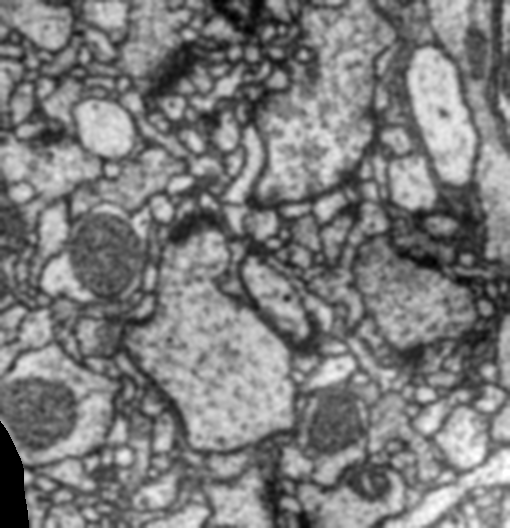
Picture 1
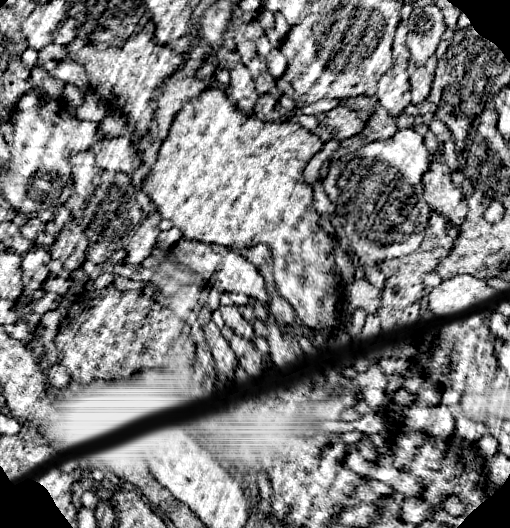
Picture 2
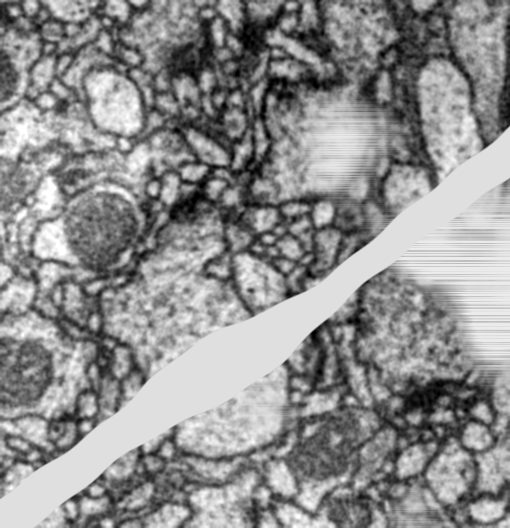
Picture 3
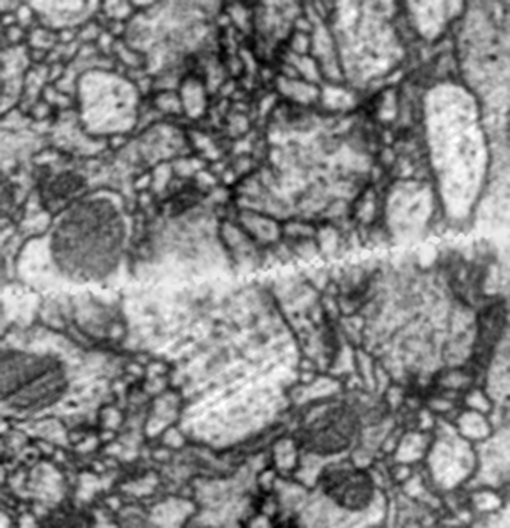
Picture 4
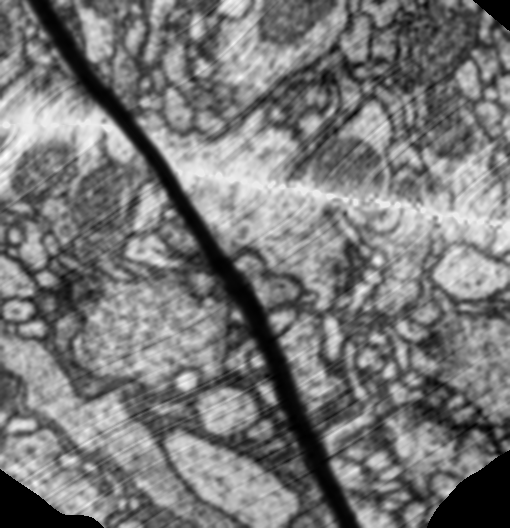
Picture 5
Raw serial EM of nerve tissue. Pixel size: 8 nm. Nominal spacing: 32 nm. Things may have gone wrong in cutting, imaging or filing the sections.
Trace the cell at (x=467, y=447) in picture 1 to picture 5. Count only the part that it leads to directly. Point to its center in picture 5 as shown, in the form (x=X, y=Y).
(x=1, y=276)

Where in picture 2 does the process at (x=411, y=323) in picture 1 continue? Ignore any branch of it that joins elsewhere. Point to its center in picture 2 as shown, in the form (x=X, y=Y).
(x=119, y=332)

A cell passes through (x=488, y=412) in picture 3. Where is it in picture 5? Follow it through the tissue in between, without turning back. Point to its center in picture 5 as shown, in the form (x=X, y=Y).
(x=36, y=327)

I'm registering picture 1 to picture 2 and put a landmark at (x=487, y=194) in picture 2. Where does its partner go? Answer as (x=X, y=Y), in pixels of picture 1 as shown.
(x=18, y=211)

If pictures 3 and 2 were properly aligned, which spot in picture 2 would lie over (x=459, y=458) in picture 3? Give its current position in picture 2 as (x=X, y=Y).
(x=0, y=288)

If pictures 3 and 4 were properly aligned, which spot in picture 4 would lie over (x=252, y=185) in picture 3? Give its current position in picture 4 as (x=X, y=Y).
(x=247, y=188)

